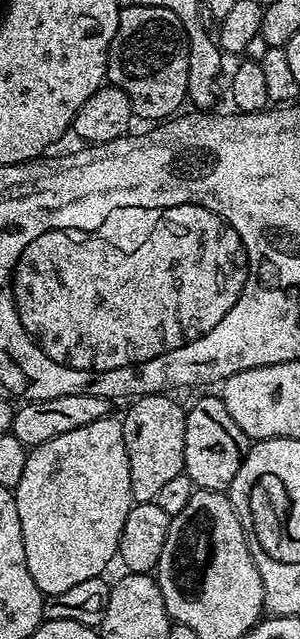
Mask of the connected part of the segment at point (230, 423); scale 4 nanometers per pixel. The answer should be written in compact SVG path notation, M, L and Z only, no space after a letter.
M219 396L201 398L185 415L185 475L193 481L198 490L228 491L235 472L249 454L251 439L235 424L231 412L227 412L225 401Z

